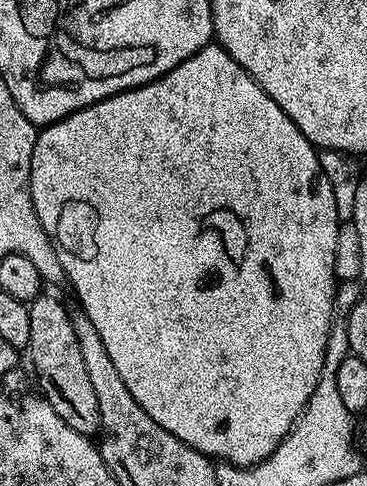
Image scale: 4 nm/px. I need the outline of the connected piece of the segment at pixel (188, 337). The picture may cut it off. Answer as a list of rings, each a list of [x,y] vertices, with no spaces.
[[[210,44],[206,48],[194,52],[194,56],[182,60],[182,64],[178,64],[162,77],[147,82],[145,86],[135,86],[133,90],[123,90],[121,94],[115,94],[106,100],[90,104],[54,124],[43,127],[36,135],[32,153],[30,196],[34,200],[38,220],[49,238],[52,239],[52,247],[58,252],[58,260],[64,269],[67,285],[70,284],[76,289],[76,298],[80,301],[79,309],[86,316],[90,316],[90,324],[94,324],[94,328],[98,328],[98,336],[102,336],[102,344],[106,344],[106,352],[110,355],[110,361],[118,367],[118,372],[122,376],[122,384],[126,384],[126,388],[130,388],[130,396],[134,396],[134,400],[138,400],[138,404],[142,404],[142,412],[146,412],[146,416],[150,416],[150,420],[162,424],[162,428],[166,428],[166,432],[170,436],[178,436],[178,440],[182,440],[190,448],[206,455],[207,458],[219,460],[221,463],[243,467],[256,466],[271,456],[274,448],[278,448],[278,444],[282,444],[282,440],[291,432],[292,425],[296,423],[297,418],[306,408],[320,379],[322,364],[326,356],[326,340],[330,336],[332,316],[336,308],[338,279],[334,272],[334,244],[338,244],[338,228],[342,219],[336,211],[334,192],[320,167],[317,147],[308,142],[306,136],[302,136],[302,132],[294,124],[294,120],[290,120],[290,116],[286,116],[286,112],[282,112],[282,108],[278,108],[278,104],[274,104],[274,100],[270,100],[270,96],[266,96],[264,89],[248,75],[246,68],[242,68],[242,64],[238,64],[234,60],[234,56],[227,54],[219,44]]]

